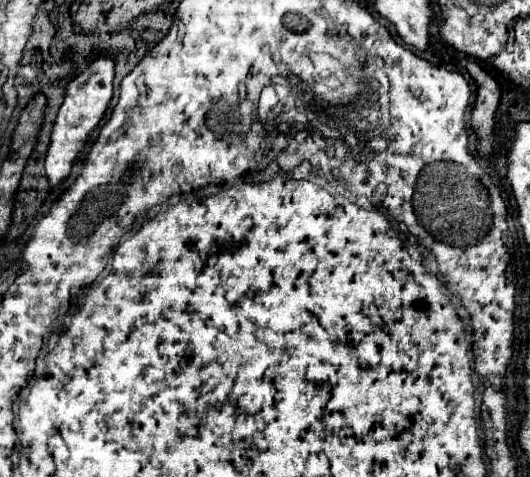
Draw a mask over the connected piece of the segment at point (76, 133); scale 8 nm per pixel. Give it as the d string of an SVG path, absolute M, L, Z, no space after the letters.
M100 55L96 57L78 77L74 77L66 85L66 97L62 107L58 109L56 121L52 125L52 135L50 135L50 145L46 153L46 175L50 179L50 185L56 187L64 177L70 175L70 167L78 153L82 151L84 143L88 141L88 135L92 129L102 121L110 99L112 99L112 81L114 81L114 59L110 55Z

